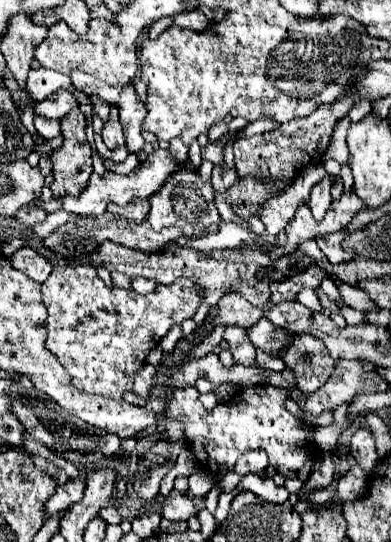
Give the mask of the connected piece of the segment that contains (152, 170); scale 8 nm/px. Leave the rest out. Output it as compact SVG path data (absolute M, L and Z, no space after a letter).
M154 149L150 155L148 155L148 159L144 161L144 163L140 163L130 175L126 175L126 177L122 177L122 175L116 175L116 173L108 173L106 177L98 177L96 173L92 173L92 177L90 177L90 183L86 185L86 191L82 191L82 195L78 197L78 199L62 199L62 203L58 203L58 201L50 201L50 203L38 203L42 209L46 209L48 213L52 213L52 211L58 211L58 209L66 209L66 211L72 211L72 213L78 213L78 215L100 215L100 213L104 213L104 207L108 205L108 203L118 203L118 205L126 205L126 203L130 203L132 199L148 199L150 195L154 195L158 189L160 189L160 185L164 185L164 181L166 181L166 177L170 175L170 173L174 173L174 171L178 171L180 167L188 167L188 169L192 169L192 165L190 163L186 163L186 165L178 165L176 161L172 161L170 159L170 155L166 153L166 149Z

